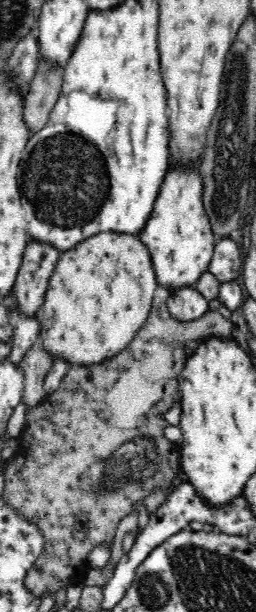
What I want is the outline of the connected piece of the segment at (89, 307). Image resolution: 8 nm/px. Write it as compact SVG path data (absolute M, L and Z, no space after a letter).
M113 234L94 236L89 240L89 244L81 244L81 248L76 248L76 250L69 251L67 254L60 255L56 272L49 283L49 288L45 295L42 312L35 318L38 322L40 346L45 349L45 354L49 355L50 362L59 361L59 363L65 363L72 370L91 371L93 367L99 367L101 363L111 362L117 355L120 355L120 352L127 350L133 339L136 338L137 334L144 327L144 324L147 323L157 289L156 275L150 262L149 253L147 253L145 245L138 238L137 240L121 240L121 236Z

